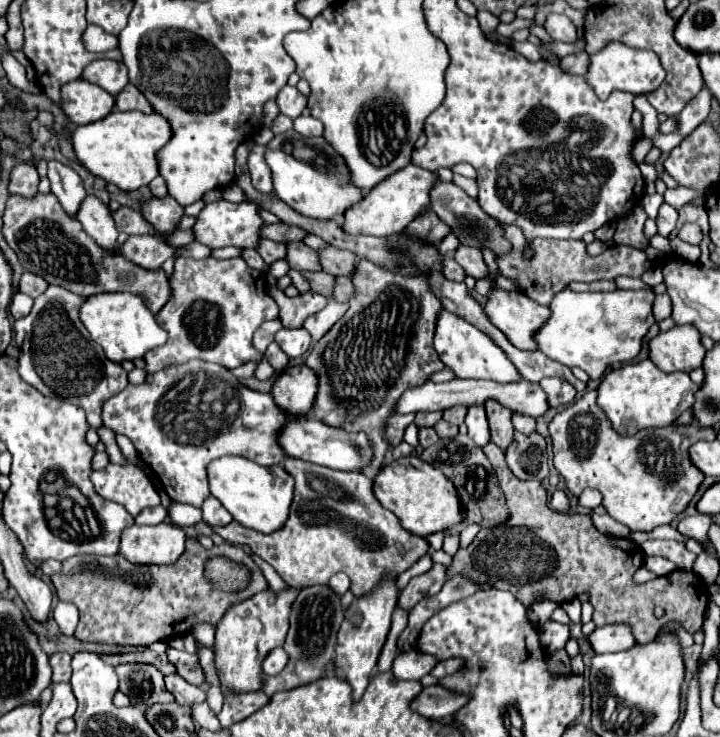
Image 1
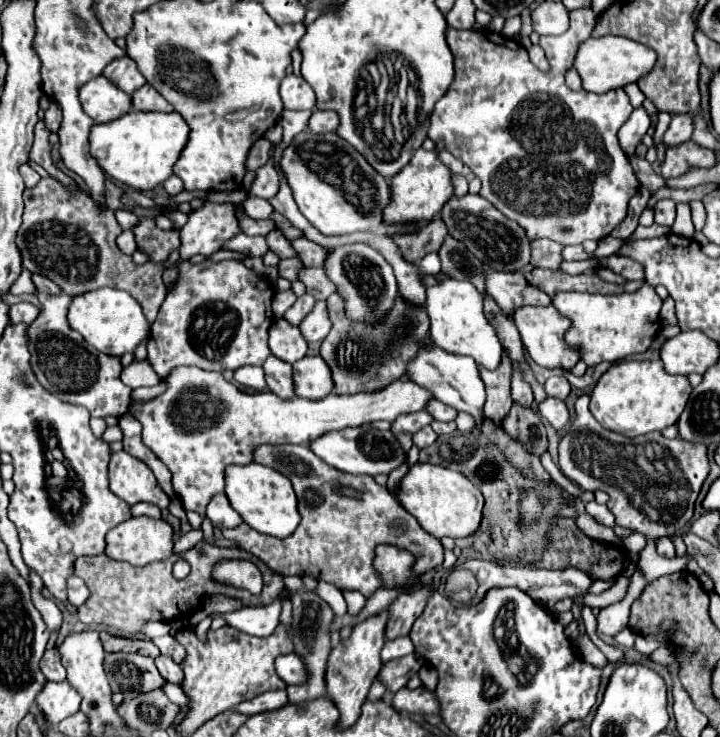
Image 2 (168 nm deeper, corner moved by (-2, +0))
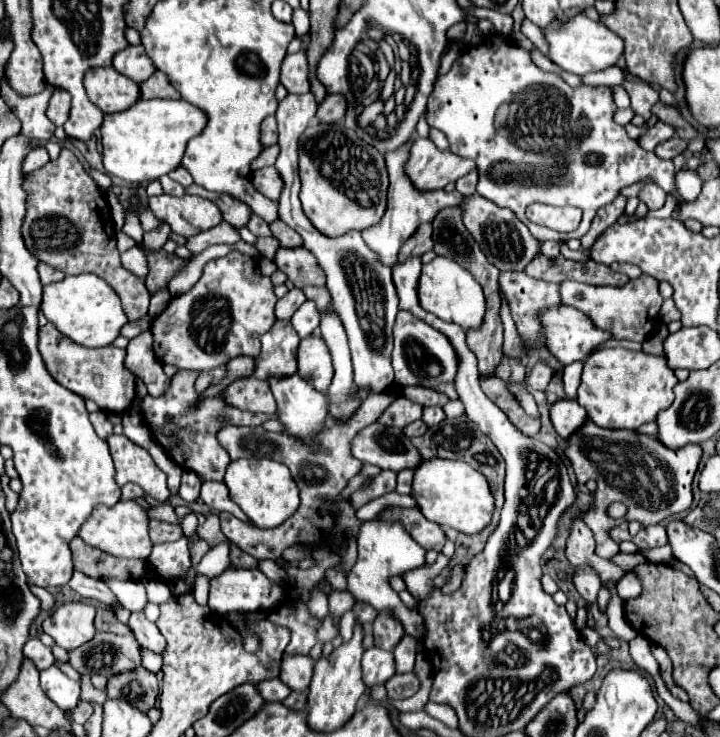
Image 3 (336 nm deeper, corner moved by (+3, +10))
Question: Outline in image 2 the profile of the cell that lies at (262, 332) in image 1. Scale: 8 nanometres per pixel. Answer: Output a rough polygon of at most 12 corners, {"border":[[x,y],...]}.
{"border":[[292,291],[276,293],[272,301],[275,319],[284,314],[296,301]]}

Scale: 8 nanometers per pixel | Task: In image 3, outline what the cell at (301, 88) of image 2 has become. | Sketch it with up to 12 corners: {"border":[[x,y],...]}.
{"border":[[305,51],[285,57],[279,81],[289,93],[311,89]]}

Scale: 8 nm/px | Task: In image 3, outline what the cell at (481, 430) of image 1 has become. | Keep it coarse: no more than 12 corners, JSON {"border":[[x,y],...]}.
{"border":[[399,311],[395,381],[455,383],[459,357],[425,321]]}

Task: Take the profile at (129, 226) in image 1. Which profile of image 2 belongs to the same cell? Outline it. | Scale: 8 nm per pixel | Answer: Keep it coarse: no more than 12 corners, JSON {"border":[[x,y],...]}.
{"border":[[154,217],[134,229],[138,249],[164,263],[180,247],[178,231],[158,229]]}

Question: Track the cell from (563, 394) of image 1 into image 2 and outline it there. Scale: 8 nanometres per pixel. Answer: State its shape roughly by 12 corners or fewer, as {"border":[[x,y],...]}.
{"border":[[554,375],[546,381],[550,397],[566,399],[570,383],[564,375]]}

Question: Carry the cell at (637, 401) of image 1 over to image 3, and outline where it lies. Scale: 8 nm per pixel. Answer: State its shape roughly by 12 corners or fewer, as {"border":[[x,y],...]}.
{"border":[[601,349],[577,401],[599,427],[637,429],[671,407],[661,355]]}

